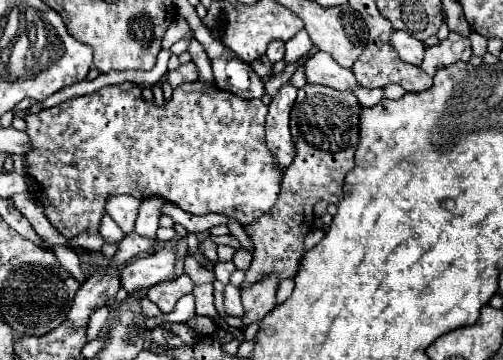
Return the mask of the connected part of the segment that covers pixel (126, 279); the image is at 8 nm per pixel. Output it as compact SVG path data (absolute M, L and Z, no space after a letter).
M163 248L157 254L147 254L135 258L121 270L121 288L129 294L133 292L147 292L151 286L165 282L173 276L175 270L175 250Z

